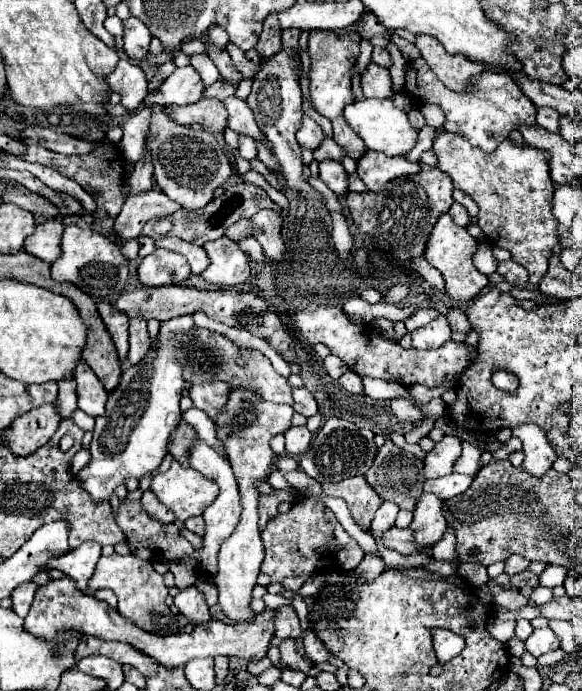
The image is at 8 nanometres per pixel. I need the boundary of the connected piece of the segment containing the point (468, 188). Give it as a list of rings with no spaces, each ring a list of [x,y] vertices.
[[[448,131],[434,137],[432,151],[438,157],[438,167],[450,175],[454,187],[462,189],[478,203],[478,227],[484,235],[494,245],[508,249],[512,261],[528,271],[528,289],[538,289],[538,283],[548,269],[548,257],[558,243],[558,221],[552,215],[554,181],[548,173],[548,153],[538,151],[528,143],[518,145],[512,139],[504,139],[492,153],[482,153],[464,137]]]

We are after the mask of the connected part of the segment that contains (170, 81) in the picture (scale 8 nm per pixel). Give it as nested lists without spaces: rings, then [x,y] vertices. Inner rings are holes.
[[[176,67],[174,73],[162,83],[160,91],[154,97],[148,97],[146,103],[158,105],[190,105],[196,103],[204,93],[204,85],[194,67]]]

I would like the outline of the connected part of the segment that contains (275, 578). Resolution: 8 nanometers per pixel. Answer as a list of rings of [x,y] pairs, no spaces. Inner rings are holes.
[[[304,497],[292,505],[288,513],[278,513],[262,531],[266,557],[262,573],[272,582],[282,582],[286,577],[312,577],[320,565],[320,557],[312,543],[330,543],[334,539],[334,525],[326,519],[326,505],[322,497]]]

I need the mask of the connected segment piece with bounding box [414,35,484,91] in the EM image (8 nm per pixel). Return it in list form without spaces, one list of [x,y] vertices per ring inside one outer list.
[[[416,35],[414,45],[420,49],[424,61],[438,75],[438,79],[452,91],[462,91],[468,79],[476,73],[482,73],[482,63],[474,63],[464,57],[454,57],[444,51],[438,39],[428,35]]]

